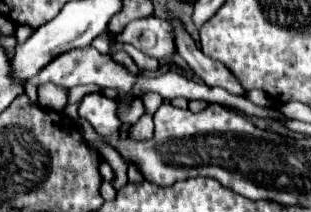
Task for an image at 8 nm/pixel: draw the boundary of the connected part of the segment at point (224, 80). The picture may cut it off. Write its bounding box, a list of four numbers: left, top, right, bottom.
[173,24,245,96]

